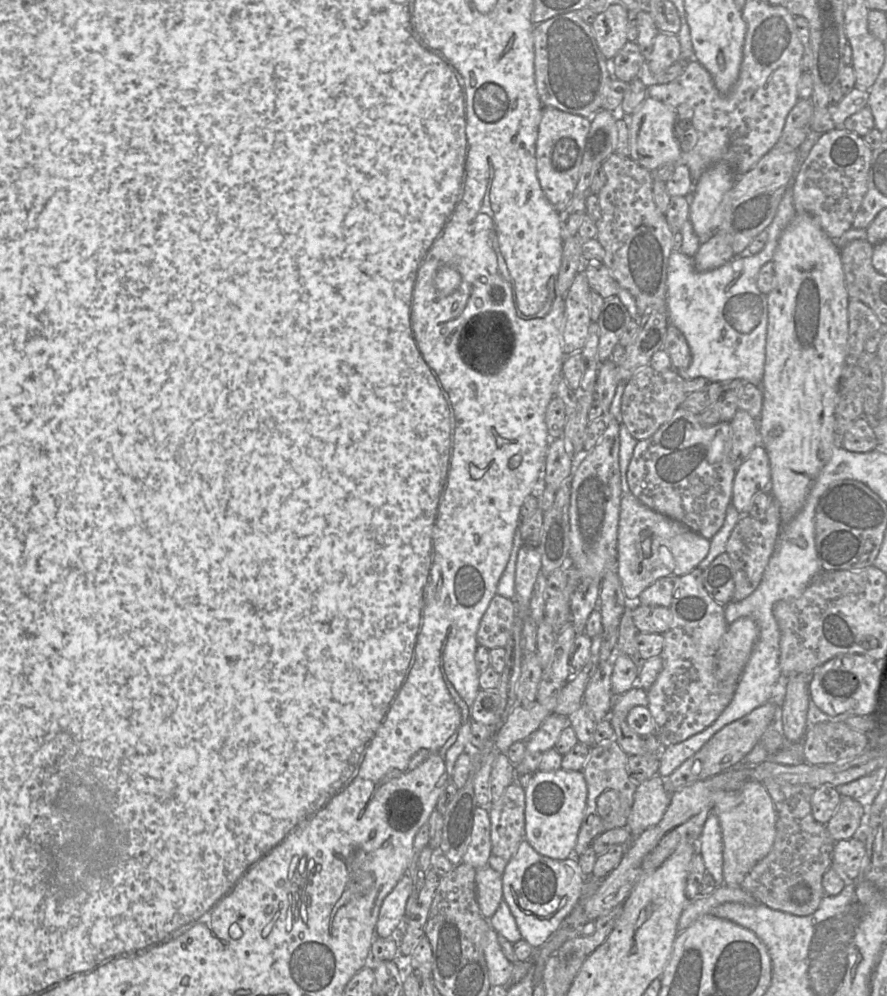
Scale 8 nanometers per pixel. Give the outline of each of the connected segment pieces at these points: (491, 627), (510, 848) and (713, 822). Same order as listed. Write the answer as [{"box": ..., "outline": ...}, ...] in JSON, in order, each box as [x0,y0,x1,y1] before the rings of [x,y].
[{"box":[476,595,516,648],"outline":[[[495,595],[484,613],[476,634],[479,646],[505,648],[511,639],[516,619],[514,599]]]},{"box":[488,781,526,874],"outline":[[[517,781],[507,786],[496,801],[492,801],[489,807],[489,817],[491,823],[491,854],[488,865],[503,874],[508,862],[517,852],[522,841],[526,840],[525,834],[525,791]]]},{"box":[697,812,724,887],"outline":[[[711,812],[704,824],[701,836],[697,842],[697,851],[701,854],[705,868],[709,872],[716,883],[717,887],[724,885],[723,877],[723,837],[718,816],[715,812]]]}]

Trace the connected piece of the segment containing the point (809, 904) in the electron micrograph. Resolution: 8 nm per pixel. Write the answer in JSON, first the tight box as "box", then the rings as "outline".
{"box":[740,779,835,916],"outline":[[[765,779],[762,784],[770,794],[776,810],[776,838],[771,851],[751,869],[740,887],[771,909],[797,916],[808,916],[818,909],[825,896],[822,879],[832,866],[835,841],[829,835],[826,825],[817,822],[812,815],[811,800],[816,788],[773,779]]]}

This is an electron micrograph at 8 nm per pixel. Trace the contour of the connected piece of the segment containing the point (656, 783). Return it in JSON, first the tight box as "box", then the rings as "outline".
{"box":[627,774,671,837],"outline":[[[659,774],[638,784],[627,819],[627,828],[633,837],[659,823],[670,805],[671,795],[665,790]]]}

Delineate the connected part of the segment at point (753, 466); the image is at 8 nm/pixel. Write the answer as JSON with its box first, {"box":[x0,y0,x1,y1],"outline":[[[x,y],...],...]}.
{"box":[731,445,770,515],"outline":[[[757,445],[736,470],[731,503],[740,515],[748,515],[753,497],[761,492],[770,493],[770,484],[769,457],[765,448]]]}

